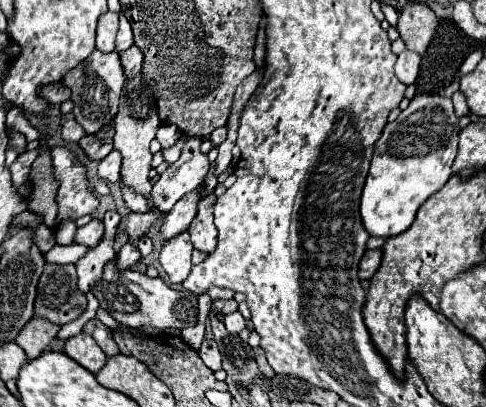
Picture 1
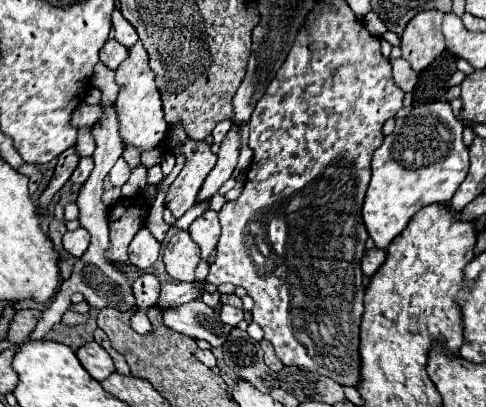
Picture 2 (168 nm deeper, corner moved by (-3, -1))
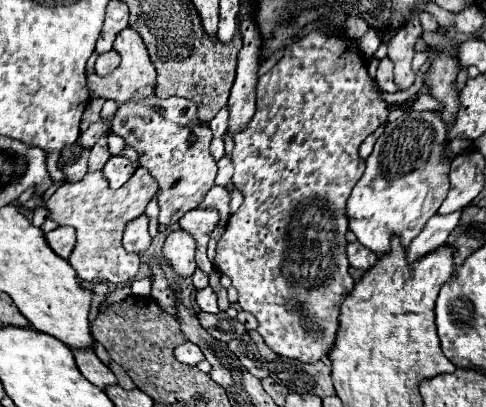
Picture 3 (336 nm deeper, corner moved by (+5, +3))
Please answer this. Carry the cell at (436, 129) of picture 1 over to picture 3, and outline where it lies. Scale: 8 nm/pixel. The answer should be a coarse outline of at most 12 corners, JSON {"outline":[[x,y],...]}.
{"outline":[[410,110],[346,202],[378,256],[408,244],[448,194],[446,126]]}

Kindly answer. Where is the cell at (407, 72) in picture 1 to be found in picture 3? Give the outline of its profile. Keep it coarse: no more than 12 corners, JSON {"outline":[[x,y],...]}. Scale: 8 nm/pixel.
{"outline":[[382,58],[376,82],[382,92],[396,92],[392,62]]}

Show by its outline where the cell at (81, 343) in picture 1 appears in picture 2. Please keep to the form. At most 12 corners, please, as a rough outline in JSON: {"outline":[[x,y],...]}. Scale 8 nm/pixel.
{"outline":[[88,342],[76,350],[80,364],[98,382],[114,372],[108,352]]}

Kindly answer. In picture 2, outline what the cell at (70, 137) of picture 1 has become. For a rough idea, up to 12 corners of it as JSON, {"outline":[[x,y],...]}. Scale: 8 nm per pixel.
{"outline":[[90,128],[78,130],[74,144],[80,156],[92,156],[94,140]]}

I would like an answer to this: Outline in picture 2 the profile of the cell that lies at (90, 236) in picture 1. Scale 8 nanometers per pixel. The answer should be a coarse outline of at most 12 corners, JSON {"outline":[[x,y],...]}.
{"outline":[[78,228],[66,232],[62,242],[74,258],[84,254],[90,236]]}

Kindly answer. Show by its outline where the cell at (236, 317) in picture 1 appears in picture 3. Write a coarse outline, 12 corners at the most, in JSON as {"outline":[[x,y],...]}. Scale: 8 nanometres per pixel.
{"outline":[[210,286],[196,290],[196,304],[202,312],[220,312]]}

